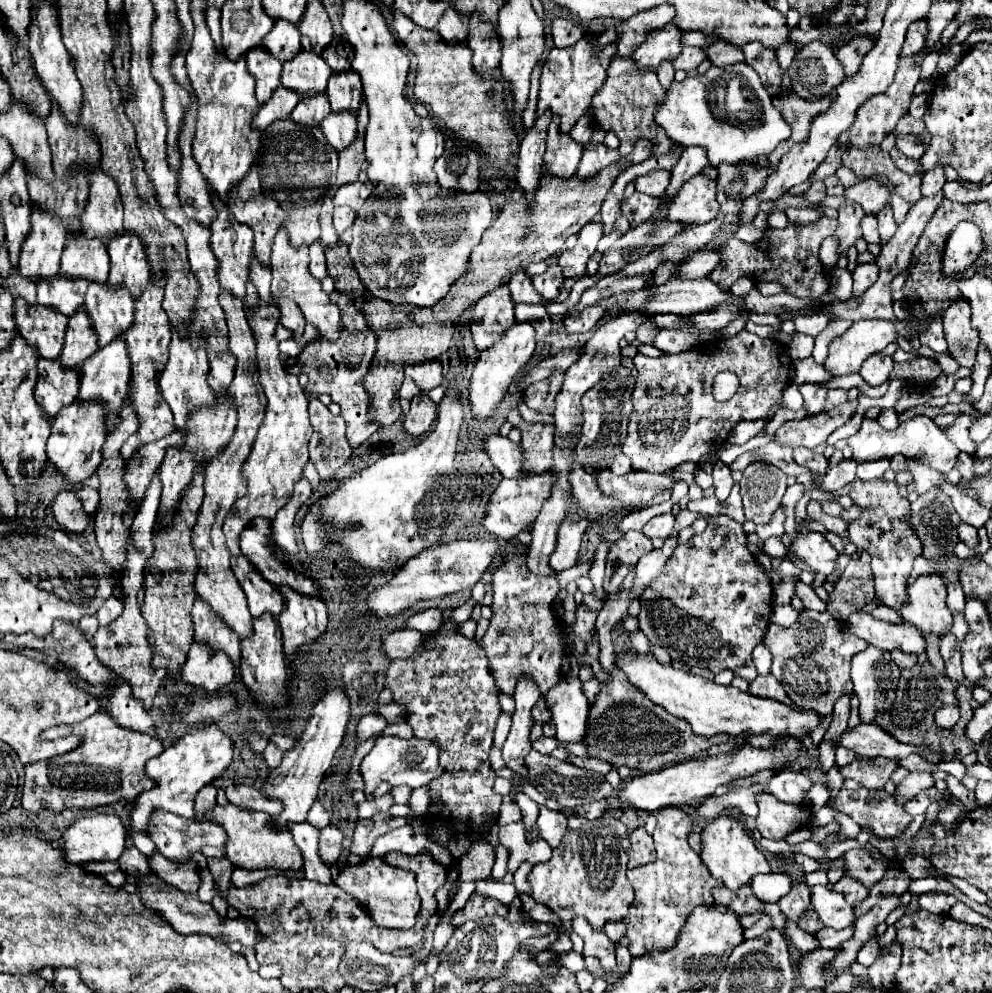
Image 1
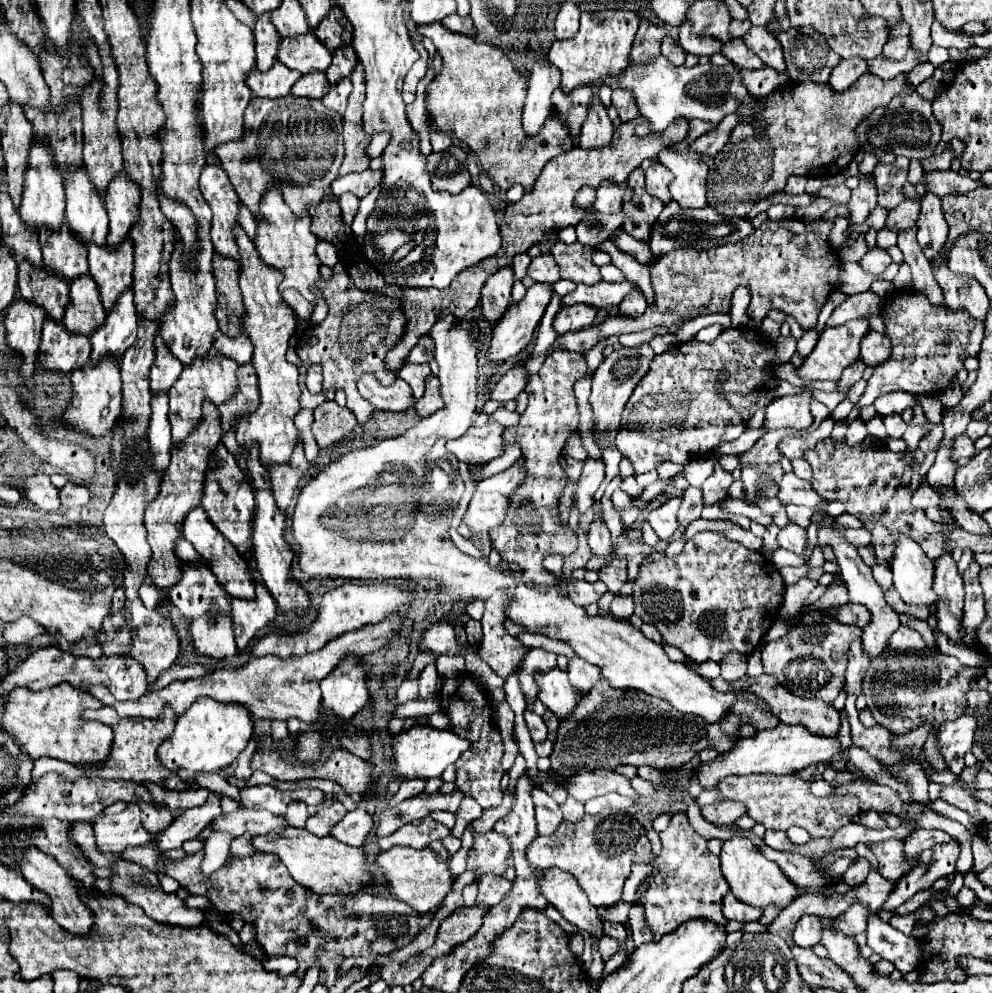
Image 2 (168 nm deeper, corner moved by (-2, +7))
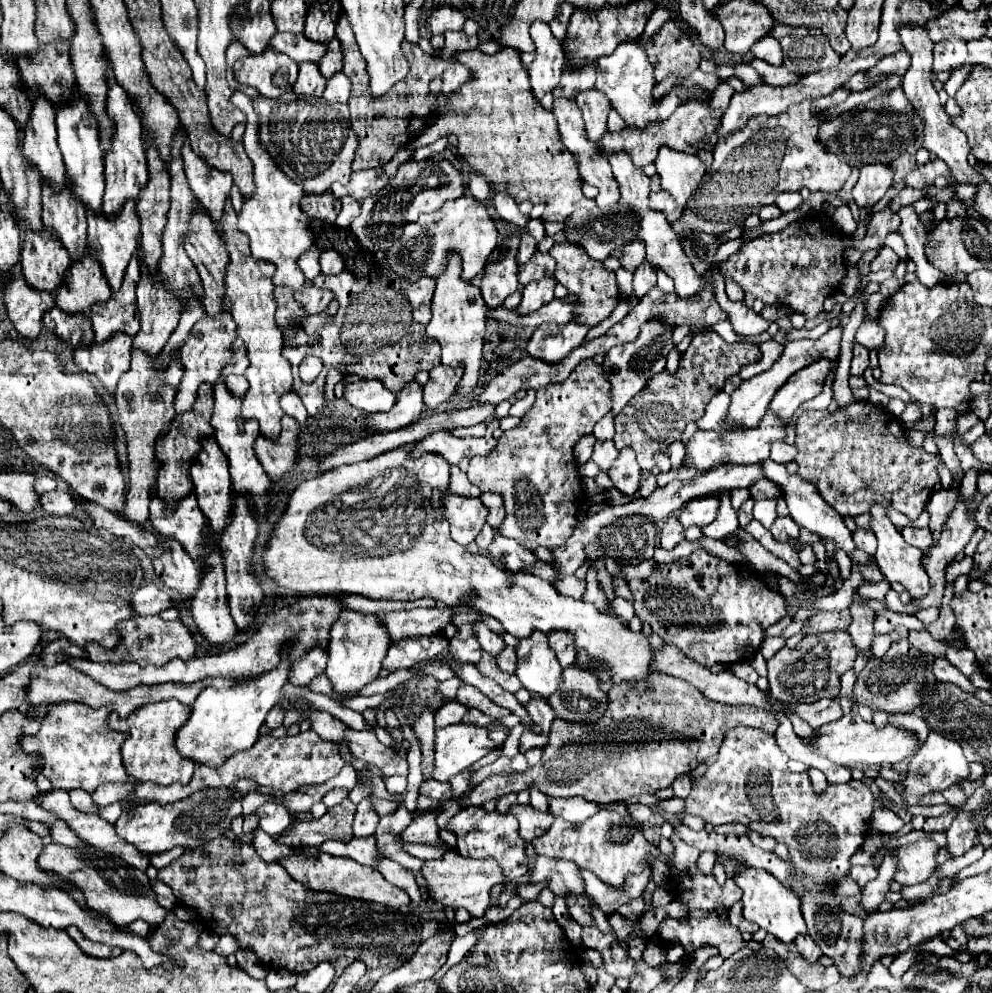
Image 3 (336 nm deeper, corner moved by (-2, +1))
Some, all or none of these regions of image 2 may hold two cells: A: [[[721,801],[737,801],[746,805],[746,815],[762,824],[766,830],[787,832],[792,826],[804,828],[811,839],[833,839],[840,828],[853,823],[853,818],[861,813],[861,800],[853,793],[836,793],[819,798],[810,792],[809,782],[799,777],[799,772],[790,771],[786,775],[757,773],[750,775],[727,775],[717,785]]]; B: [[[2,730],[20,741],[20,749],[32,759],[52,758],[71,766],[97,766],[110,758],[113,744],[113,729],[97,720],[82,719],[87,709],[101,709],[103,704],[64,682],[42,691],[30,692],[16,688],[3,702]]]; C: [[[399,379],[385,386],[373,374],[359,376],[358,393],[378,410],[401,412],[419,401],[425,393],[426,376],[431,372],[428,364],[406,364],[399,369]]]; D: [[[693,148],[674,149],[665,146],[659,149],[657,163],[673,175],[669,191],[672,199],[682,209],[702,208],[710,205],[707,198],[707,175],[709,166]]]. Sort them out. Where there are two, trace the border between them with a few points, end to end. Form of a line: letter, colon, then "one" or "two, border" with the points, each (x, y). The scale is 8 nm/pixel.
A: one
B: one
C: two, border (399, 378), (409, 386), (412, 398), (415, 401)
D: one

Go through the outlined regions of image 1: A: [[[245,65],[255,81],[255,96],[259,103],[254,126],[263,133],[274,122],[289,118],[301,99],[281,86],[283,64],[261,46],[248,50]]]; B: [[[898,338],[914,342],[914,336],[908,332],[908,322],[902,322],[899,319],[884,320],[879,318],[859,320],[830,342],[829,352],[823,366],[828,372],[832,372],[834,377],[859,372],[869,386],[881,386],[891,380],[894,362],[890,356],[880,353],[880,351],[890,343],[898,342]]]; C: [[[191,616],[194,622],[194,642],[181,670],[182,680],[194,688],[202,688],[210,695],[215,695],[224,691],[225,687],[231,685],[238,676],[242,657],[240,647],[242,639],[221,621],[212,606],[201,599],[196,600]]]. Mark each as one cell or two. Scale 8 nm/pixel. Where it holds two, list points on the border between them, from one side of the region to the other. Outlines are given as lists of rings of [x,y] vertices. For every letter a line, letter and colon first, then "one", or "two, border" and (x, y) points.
A: two, border (280, 84), (271, 96), (263, 104), (259, 105)
B: two, border (879, 353), (873, 353), (861, 365), (859, 371)
C: two, border (194, 641), (225, 653), (232, 667), (237, 672)

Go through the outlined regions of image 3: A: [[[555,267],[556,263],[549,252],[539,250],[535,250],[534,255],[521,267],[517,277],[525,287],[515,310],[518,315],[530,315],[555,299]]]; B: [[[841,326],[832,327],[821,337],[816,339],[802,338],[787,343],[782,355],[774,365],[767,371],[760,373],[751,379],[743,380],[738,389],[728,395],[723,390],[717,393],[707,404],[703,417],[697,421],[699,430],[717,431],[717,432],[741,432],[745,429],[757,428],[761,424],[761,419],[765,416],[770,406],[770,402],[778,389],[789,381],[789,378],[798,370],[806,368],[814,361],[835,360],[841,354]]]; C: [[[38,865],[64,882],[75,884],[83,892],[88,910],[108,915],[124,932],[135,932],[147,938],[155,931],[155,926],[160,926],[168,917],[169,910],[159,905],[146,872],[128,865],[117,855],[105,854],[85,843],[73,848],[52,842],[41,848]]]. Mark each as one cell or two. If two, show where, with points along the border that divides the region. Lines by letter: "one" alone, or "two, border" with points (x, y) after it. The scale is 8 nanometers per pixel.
A: two, border (553, 276), (544, 276), (540, 280), (533, 280), (525, 286)
B: two, border (730, 395), (727, 412), (728, 421), (730, 423), (739, 423), (745, 428)
C: two, border (154, 926), (140, 918), (118, 928)

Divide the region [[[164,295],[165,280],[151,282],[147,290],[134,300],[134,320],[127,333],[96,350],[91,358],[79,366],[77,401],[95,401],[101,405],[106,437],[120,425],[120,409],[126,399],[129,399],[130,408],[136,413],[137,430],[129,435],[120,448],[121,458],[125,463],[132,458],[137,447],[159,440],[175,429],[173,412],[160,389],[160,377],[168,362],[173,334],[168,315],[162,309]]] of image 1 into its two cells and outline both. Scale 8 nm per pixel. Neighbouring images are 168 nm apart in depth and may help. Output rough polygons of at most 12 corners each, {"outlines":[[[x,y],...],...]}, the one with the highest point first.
{"outlines":[[[165,280],[135,299],[125,333],[128,394],[137,447],[175,429],[160,377],[173,330],[162,309]],[[125,335],[79,366],[77,401],[102,407],[106,437],[128,394]]]}

